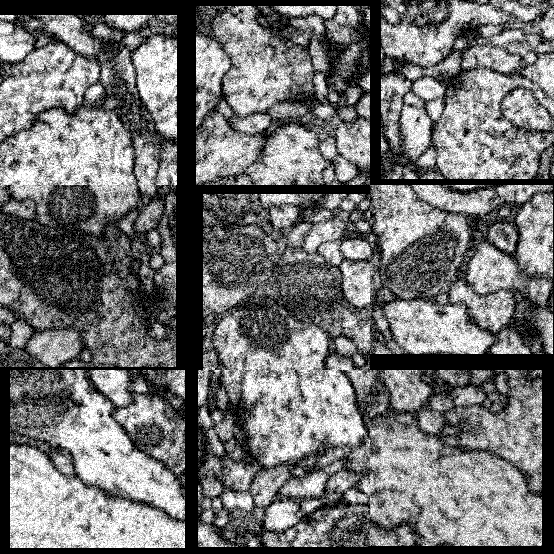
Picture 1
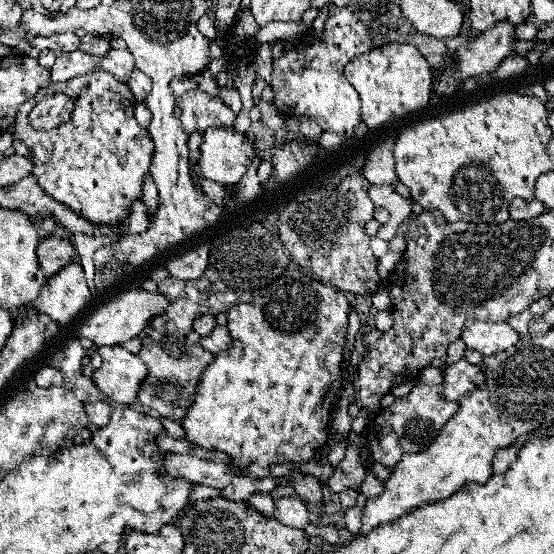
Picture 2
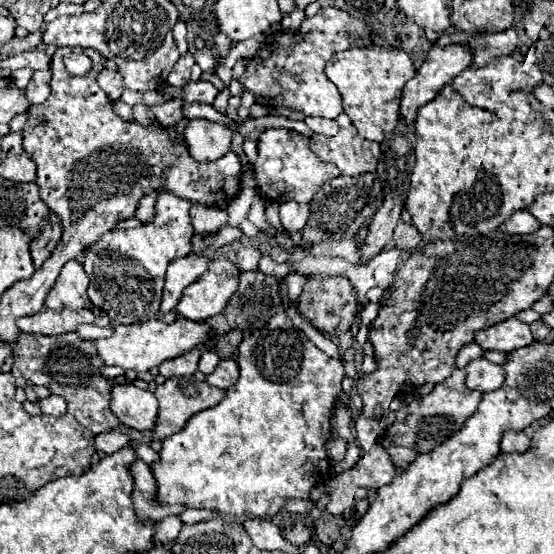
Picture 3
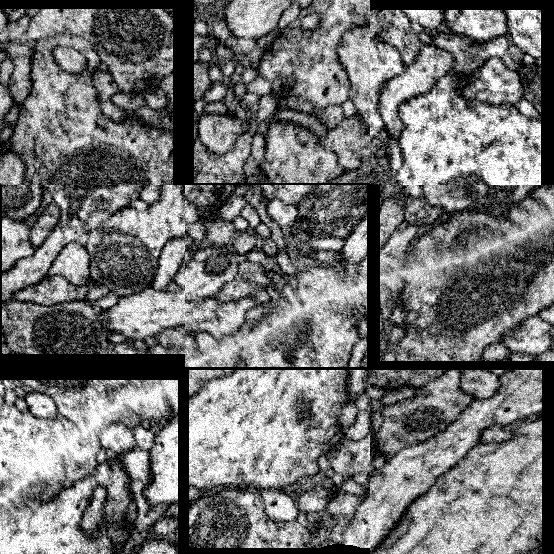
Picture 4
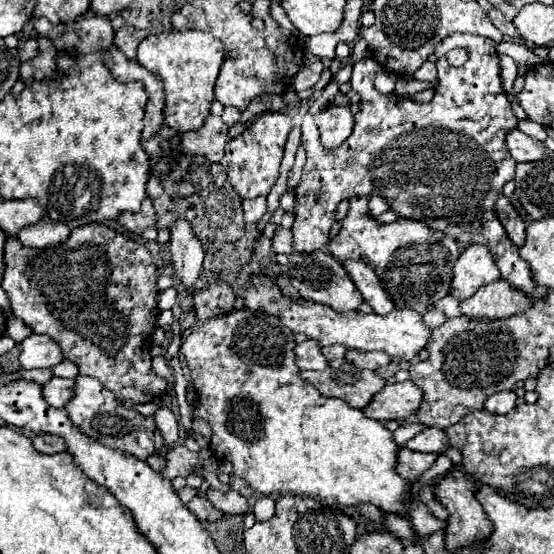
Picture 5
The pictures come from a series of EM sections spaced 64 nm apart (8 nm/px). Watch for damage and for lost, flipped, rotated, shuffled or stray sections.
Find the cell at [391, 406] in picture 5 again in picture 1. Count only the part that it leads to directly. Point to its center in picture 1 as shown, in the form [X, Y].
[407, 391]

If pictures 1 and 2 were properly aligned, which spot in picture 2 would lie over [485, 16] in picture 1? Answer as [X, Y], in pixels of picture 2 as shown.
[98, 20]

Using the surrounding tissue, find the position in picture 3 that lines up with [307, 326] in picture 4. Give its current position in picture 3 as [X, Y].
[296, 362]

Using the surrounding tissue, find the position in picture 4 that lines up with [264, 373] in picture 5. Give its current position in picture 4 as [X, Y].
[275, 357]

